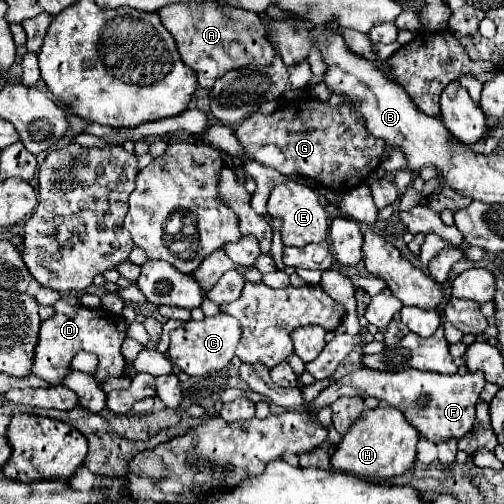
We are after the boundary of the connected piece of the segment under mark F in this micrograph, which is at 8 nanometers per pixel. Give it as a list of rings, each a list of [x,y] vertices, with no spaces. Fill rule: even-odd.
[[[358,368],[350,372],[348,376],[340,378],[338,382],[324,388],[312,406],[316,410],[330,406],[340,396],[374,396],[380,402],[386,402],[394,408],[398,408],[406,420],[420,432],[422,438],[438,444],[442,440],[456,438],[460,440],[470,432],[474,424],[474,406],[478,402],[478,396],[484,388],[486,380],[480,372],[476,374],[432,374],[432,372],[420,372],[420,370],[404,370],[404,372],[376,372]]]

